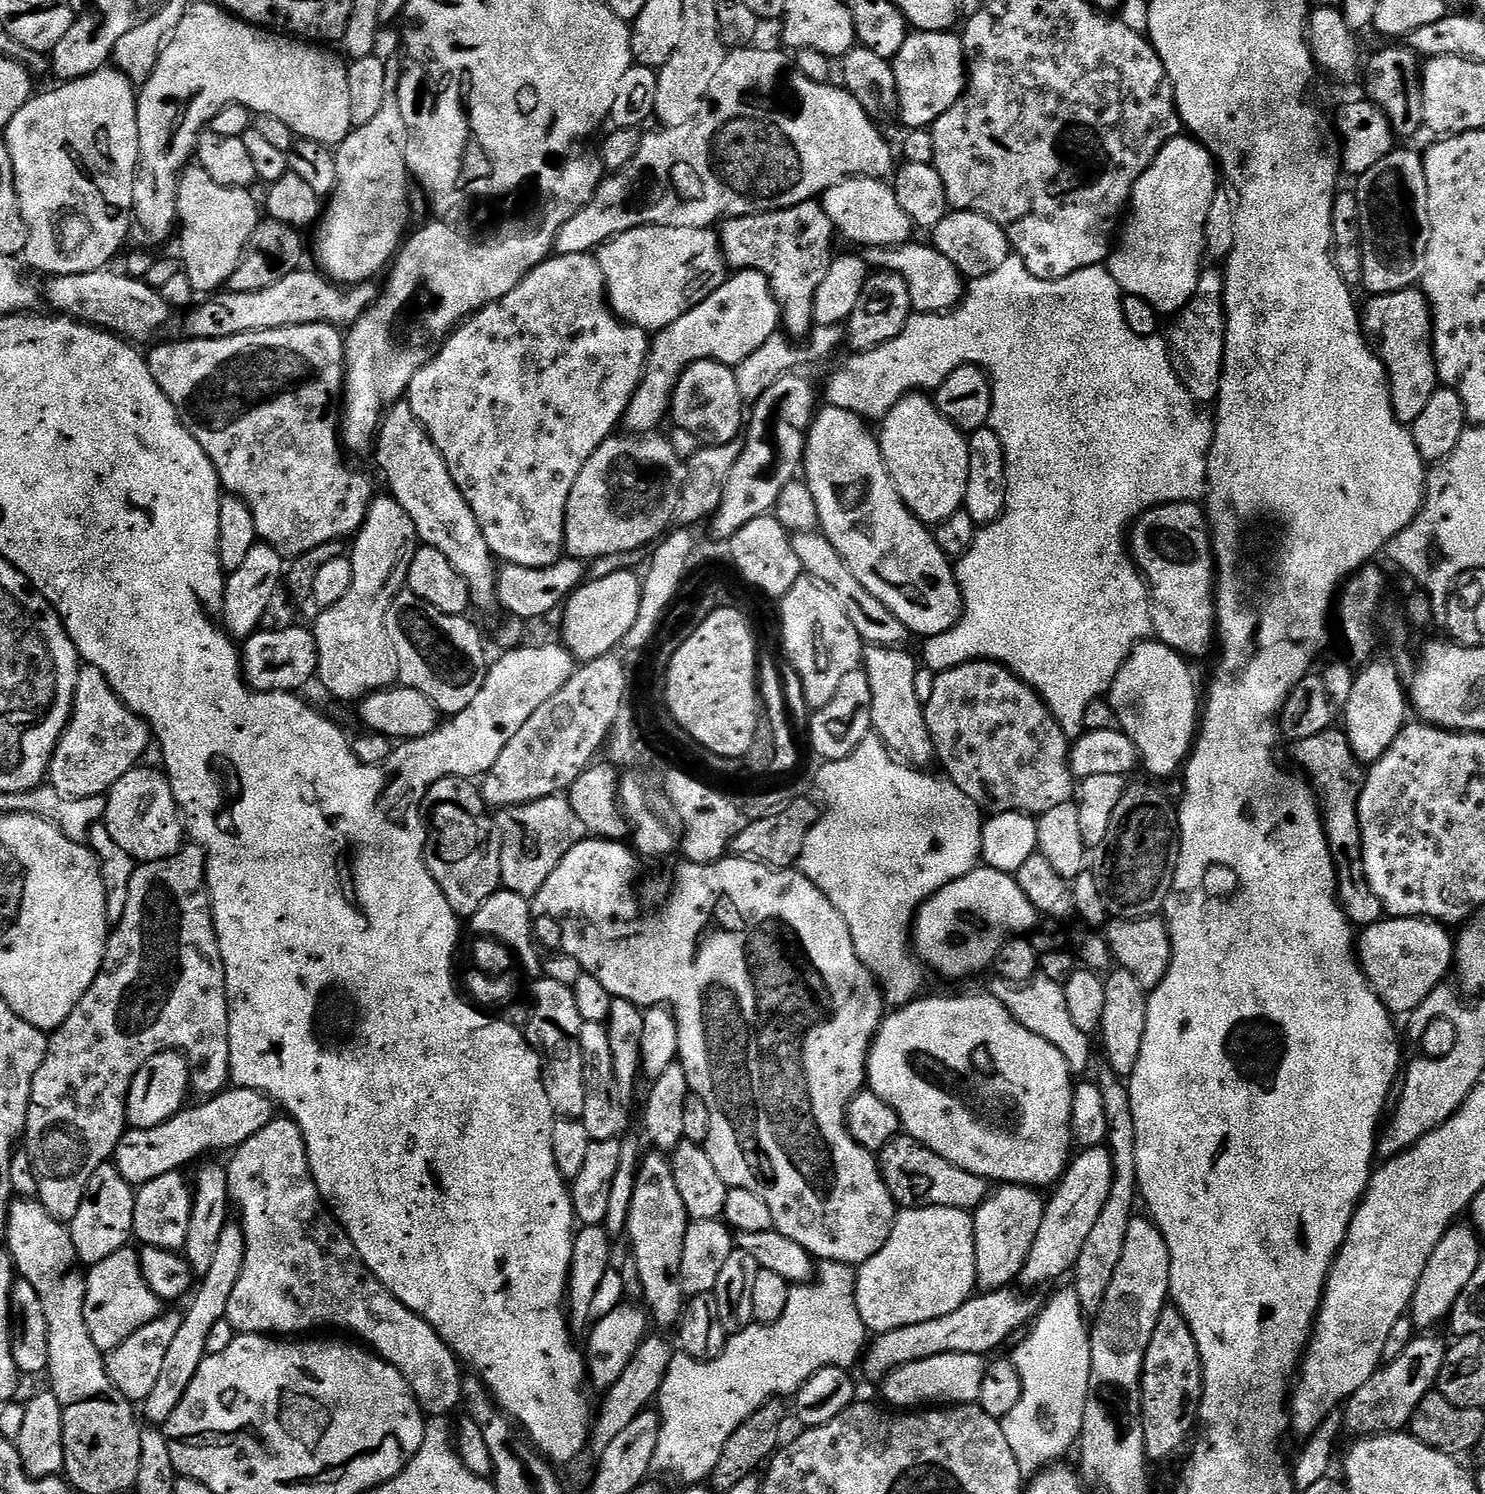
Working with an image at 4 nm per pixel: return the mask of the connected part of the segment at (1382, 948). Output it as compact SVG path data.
M1381 918L1359 933L1354 951L1380 1001L1393 1014L1411 1014L1454 968L1454 936L1435 920Z

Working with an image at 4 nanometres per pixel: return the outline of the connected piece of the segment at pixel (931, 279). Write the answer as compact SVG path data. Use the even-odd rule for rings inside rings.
M909 242L894 248L869 248L866 260L873 269L892 272L906 282L910 290L910 302L920 314L947 314L964 299L965 277L938 249L927 243Z

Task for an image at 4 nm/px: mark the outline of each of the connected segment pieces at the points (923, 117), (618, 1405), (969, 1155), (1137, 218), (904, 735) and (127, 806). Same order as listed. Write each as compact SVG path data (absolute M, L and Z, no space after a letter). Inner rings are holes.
M913 31L902 42L902 50L893 56L890 63L894 72L894 82L896 83L896 102L898 105L898 117L905 124L908 130L931 129L954 102L964 93L968 83L968 66L964 59L964 41L959 35L955 36L955 31L947 32L922 32Z
M655 1334L645 1336L634 1358L630 1358L630 1366L622 1370L622 1378L618 1378L618 1382L614 1382L614 1386L603 1393L604 1401L598 1404L598 1411L595 1413L590 1433L590 1448L591 1451L594 1450L593 1453L604 1452L606 1446L610 1446L610 1442L614 1442L614 1438L618 1438L618 1434L622 1434L622 1430L626 1430L626 1426L630 1426L630 1422L638 1418L638 1414L645 1412L651 1405L648 1403L651 1400L653 1403L659 1397L664 1375L674 1355L674 1344L673 1341L671 1344L664 1337L667 1335L656 1335L660 1336L655 1336Z
M988 994L988 996L926 996L889 1011L880 1021L876 1037L872 1039L872 1049L868 1051L867 1087L874 1094L878 1094L878 1098L882 1098L882 1102L890 1105L894 1114L898 1114L900 1127L907 1135L913 1136L914 1139L937 1152L942 1158L954 1162L954 1166L958 1166L970 1174L978 1174L989 1182L995 1182L1000 1176L999 1183L1001 1185L1022 1184L1025 1188L1037 1190L1044 1190L1047 1184L1055 1185L1070 1163L1068 1147L1073 1147L1074 1144L1072 1138L1074 1074L1070 1070L1066 1058L1062 1058L1062 1052L1056 1046L1050 1046L1050 1042L1046 1042L1046 1038L1038 1038L1038 1034L1026 1030L1026 1026L1022 1026L1022 1022L1018 1022L1014 1018L1014 1014L1010 1014L1010 1010L995 994Z
M1181 134L1166 142L1154 162L1138 178L1118 243L1106 261L1108 273L1114 278L1114 282L1118 282L1121 293L1150 302L1150 306L1160 314L1175 314L1186 306L1186 302L1190 302L1202 271L1200 259L1203 261L1206 256L1206 214L1210 214L1210 202L1214 202L1214 194L1218 191L1216 176L1218 180L1218 165L1215 159L1197 140Z
M868 646L862 657L862 670L868 675L870 682L870 698L872 699L872 726L875 735L888 748L893 756L903 763L921 770L933 763L936 751L930 738L930 730L926 726L924 705L918 702L918 694L914 691L914 674L918 660L910 653L899 648L877 648Z
M134 767L122 778L118 778L118 782L114 782L114 786L106 794L108 805L102 823L110 830L114 842L118 842L118 846L122 846L122 850L126 850L126 854L130 854L133 860L137 862L165 860L180 851L186 840L186 829L180 808L176 804L171 780L159 767L156 767L157 769L144 767Z

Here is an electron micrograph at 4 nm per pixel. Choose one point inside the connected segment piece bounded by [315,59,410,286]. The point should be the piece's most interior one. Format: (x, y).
(362, 228)

